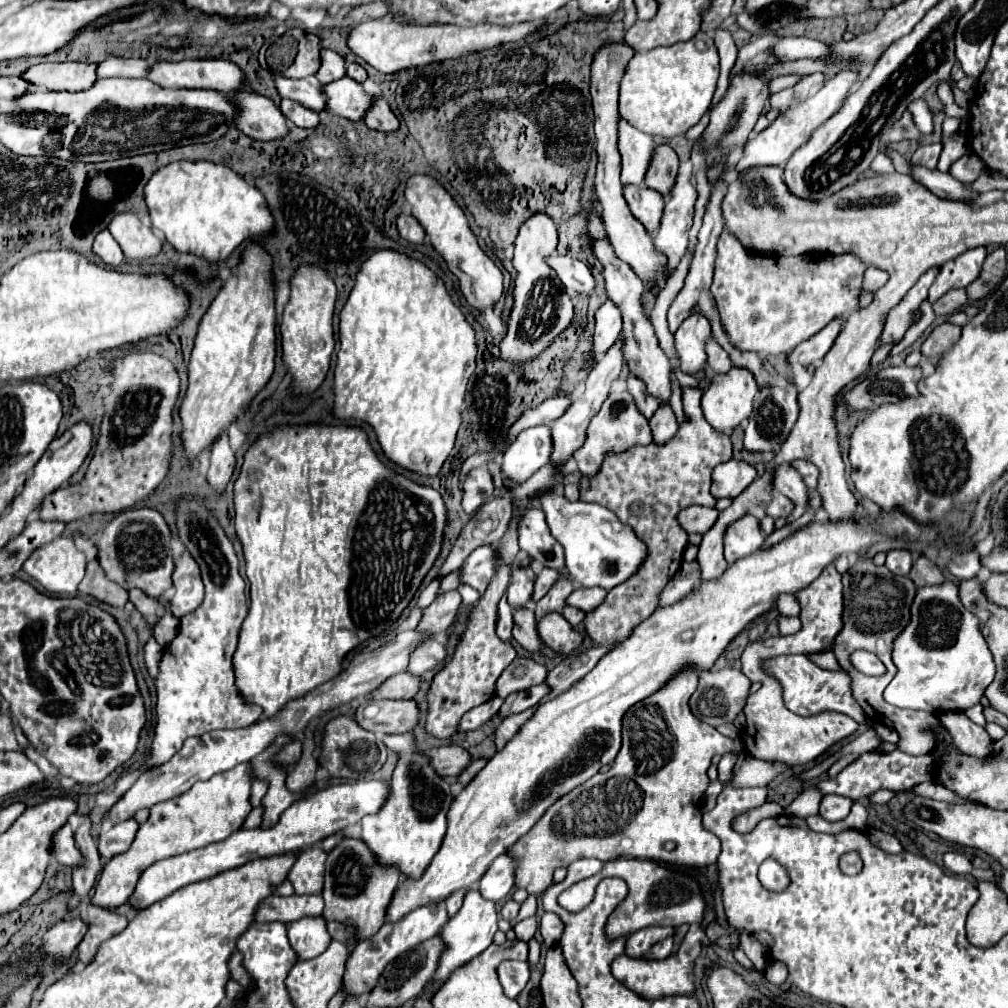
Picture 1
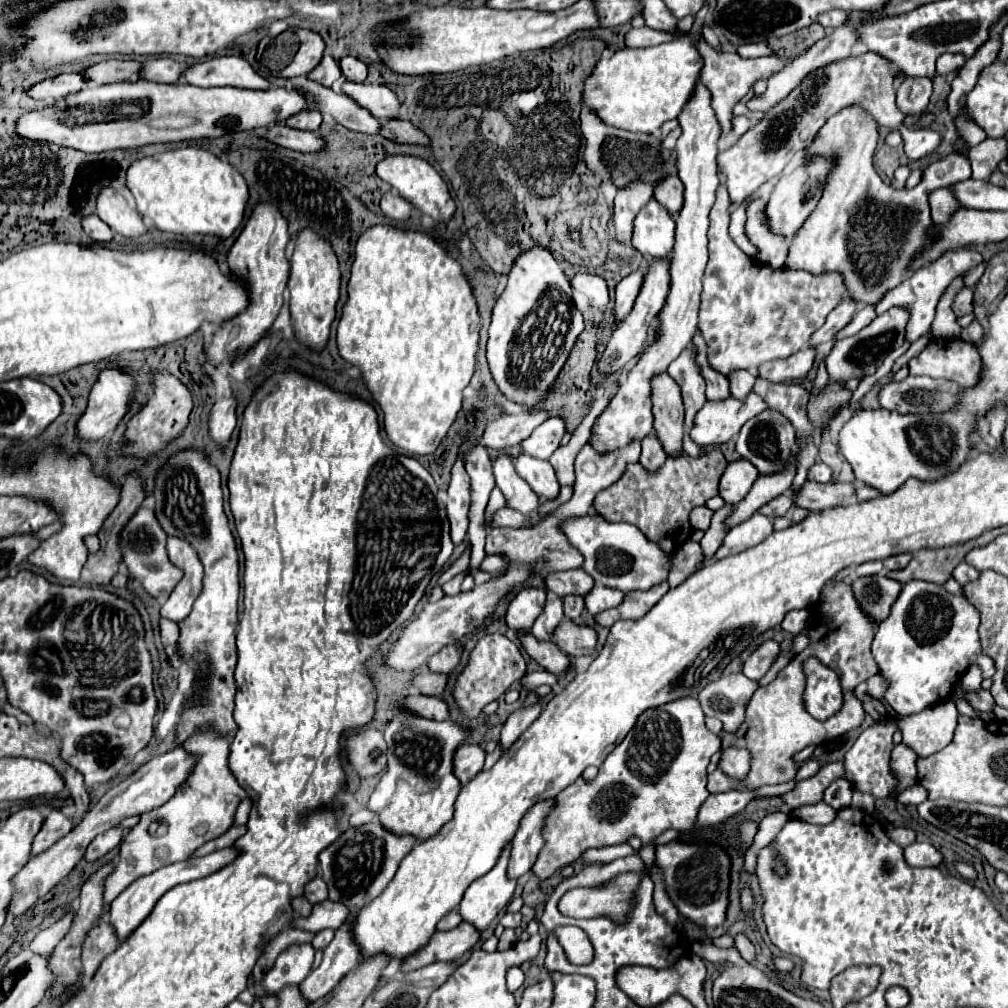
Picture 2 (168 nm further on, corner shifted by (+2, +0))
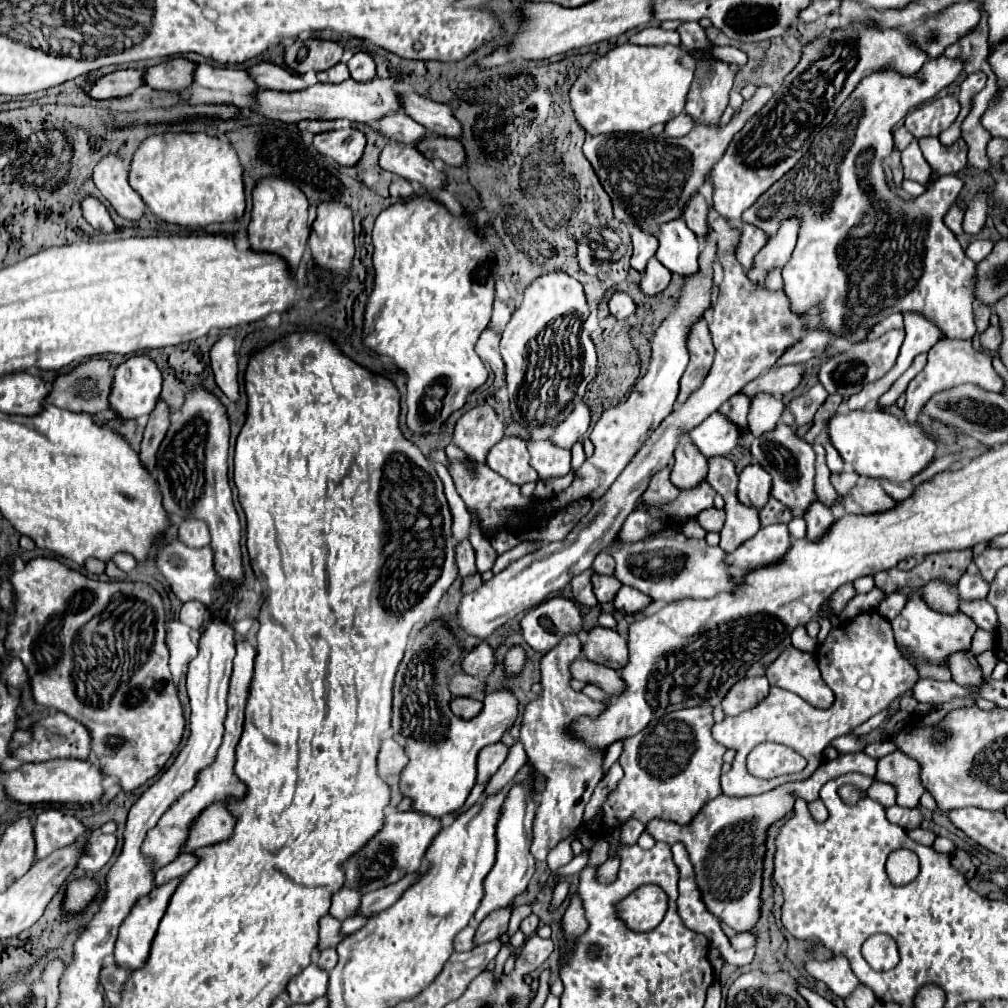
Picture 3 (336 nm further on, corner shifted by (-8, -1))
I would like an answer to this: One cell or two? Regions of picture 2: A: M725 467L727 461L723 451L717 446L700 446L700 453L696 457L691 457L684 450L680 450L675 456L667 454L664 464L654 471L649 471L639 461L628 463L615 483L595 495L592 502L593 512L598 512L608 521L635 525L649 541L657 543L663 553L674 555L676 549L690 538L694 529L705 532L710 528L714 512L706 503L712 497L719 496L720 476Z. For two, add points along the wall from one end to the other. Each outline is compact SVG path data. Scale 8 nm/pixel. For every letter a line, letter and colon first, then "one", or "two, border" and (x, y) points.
A: two, border (705, 506), (696, 506), (688, 514), (688, 522), (693, 529)

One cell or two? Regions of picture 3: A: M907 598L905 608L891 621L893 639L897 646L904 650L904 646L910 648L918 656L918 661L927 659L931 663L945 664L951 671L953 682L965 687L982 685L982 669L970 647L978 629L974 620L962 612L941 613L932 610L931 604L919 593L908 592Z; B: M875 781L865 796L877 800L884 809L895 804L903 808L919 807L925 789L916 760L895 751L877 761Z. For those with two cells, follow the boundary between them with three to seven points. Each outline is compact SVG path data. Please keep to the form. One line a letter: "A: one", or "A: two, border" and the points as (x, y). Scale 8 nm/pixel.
A: two, border (970, 650), (960, 649), (954, 651), (946, 658), (946, 665)
B: two, border (875, 780), (891, 783), (894, 786), (896, 793), (895, 803)

